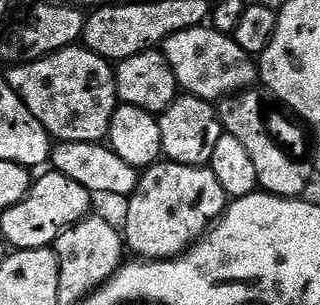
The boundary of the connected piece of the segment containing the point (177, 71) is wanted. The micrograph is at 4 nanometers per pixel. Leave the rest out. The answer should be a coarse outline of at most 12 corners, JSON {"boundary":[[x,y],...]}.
{"boundary":[[212,26],[171,34],[178,89],[220,102],[252,89],[258,61]]}

